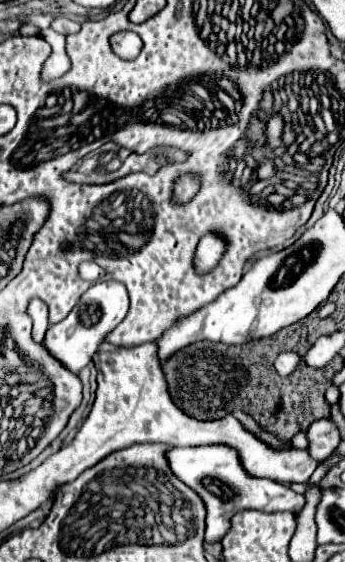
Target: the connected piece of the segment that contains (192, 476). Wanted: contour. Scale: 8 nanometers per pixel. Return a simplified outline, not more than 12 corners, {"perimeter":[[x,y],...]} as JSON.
{"perimeter":[[225,444],[175,448],[217,544],[241,510],[299,514],[305,496],[243,470]]}

